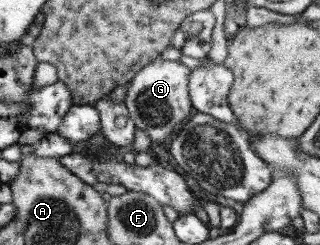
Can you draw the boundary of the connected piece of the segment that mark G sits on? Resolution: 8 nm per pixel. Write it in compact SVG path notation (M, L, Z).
M158 56L139 69L127 82L123 102L127 107L128 116L138 129L148 135L152 145L161 144L174 131L174 127L190 115L193 108L187 92L190 72L178 60L160 59Z

